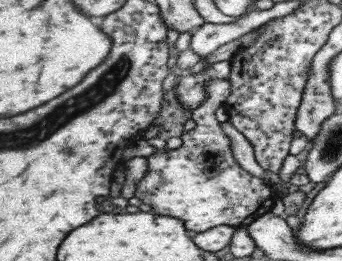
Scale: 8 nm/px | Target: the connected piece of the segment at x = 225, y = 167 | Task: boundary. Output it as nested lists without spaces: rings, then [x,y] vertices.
[[[227,79],[210,80],[206,82],[204,91],[206,99],[199,107],[191,111],[190,118],[195,122],[193,129],[180,133],[182,144],[178,148],[172,150],[165,148],[165,151],[163,149],[146,158],[147,170],[138,180],[139,183],[135,183],[134,192],[135,198],[139,194],[139,200],[143,204],[149,204],[155,210],[155,214],[183,220],[183,226],[191,235],[205,232],[219,225],[245,227],[258,216],[270,212],[276,198],[275,192],[263,177],[253,176],[240,167],[232,155],[229,137],[214,118],[215,111],[223,106],[225,99],[229,96],[229,81]]]

